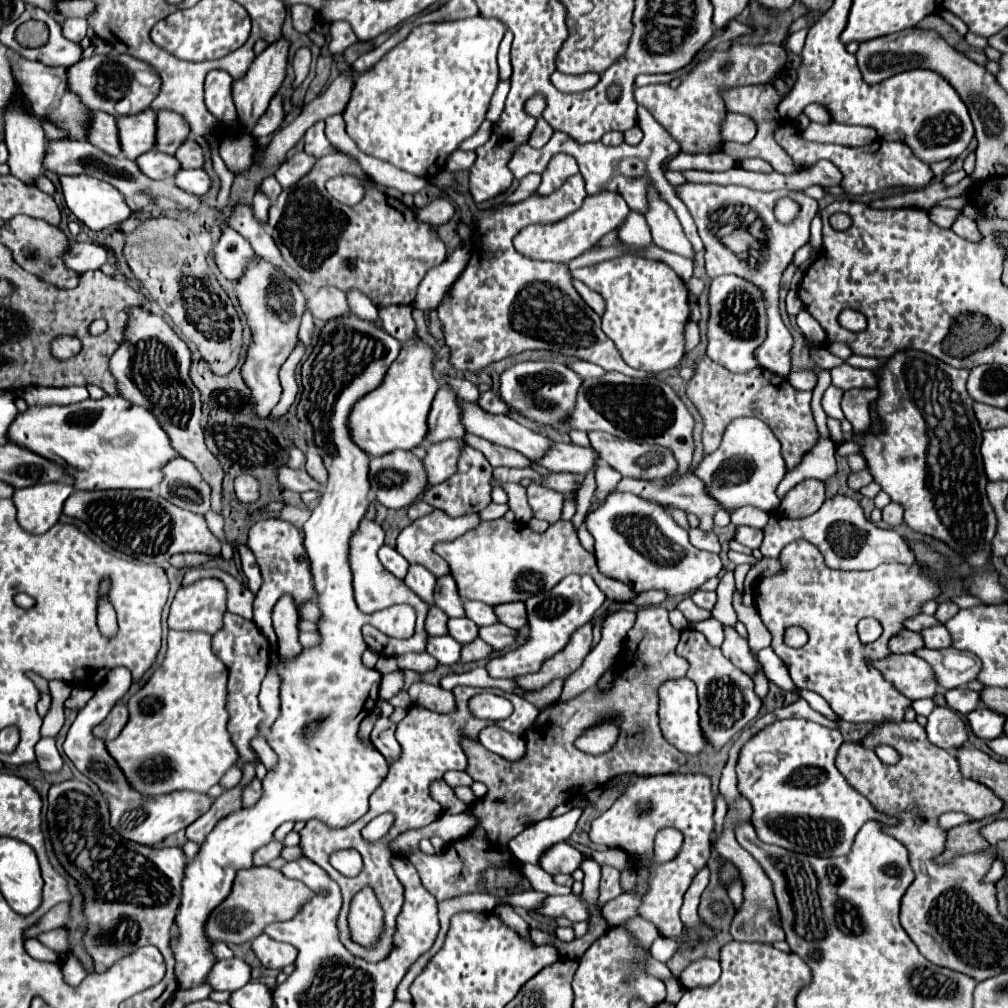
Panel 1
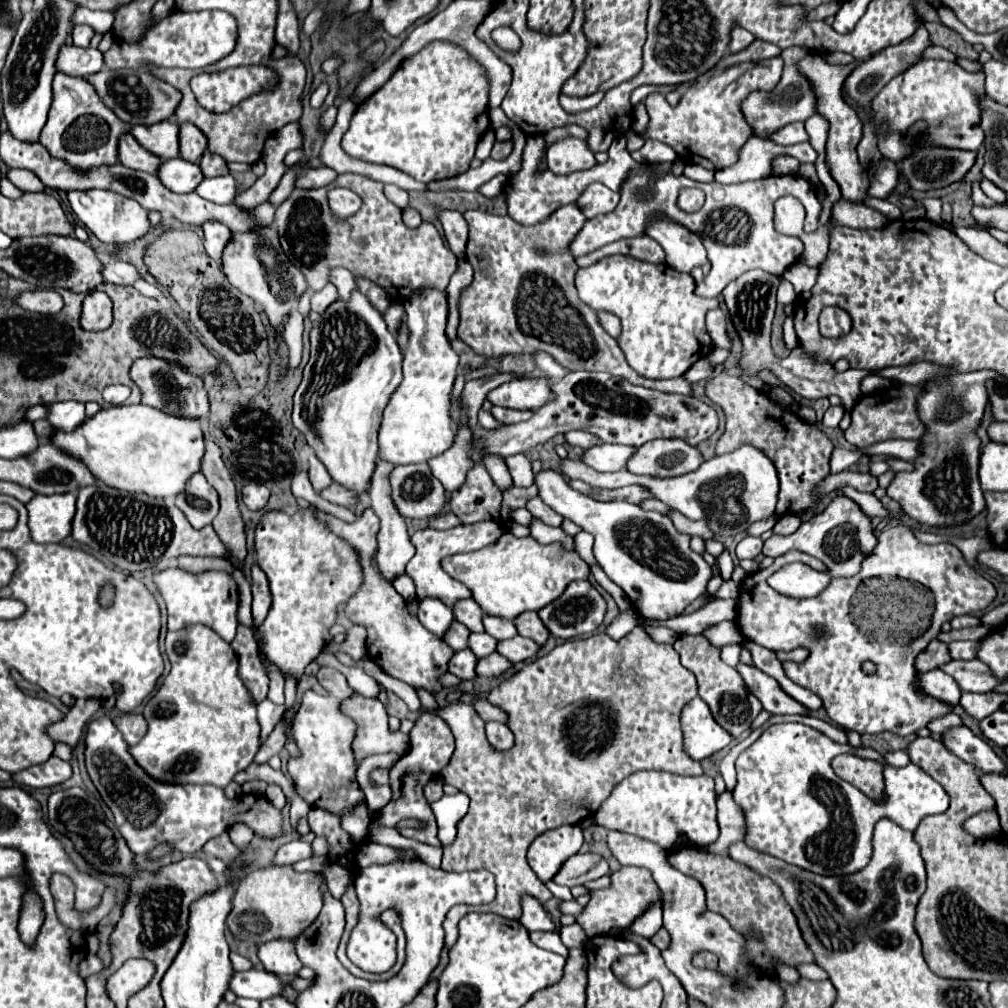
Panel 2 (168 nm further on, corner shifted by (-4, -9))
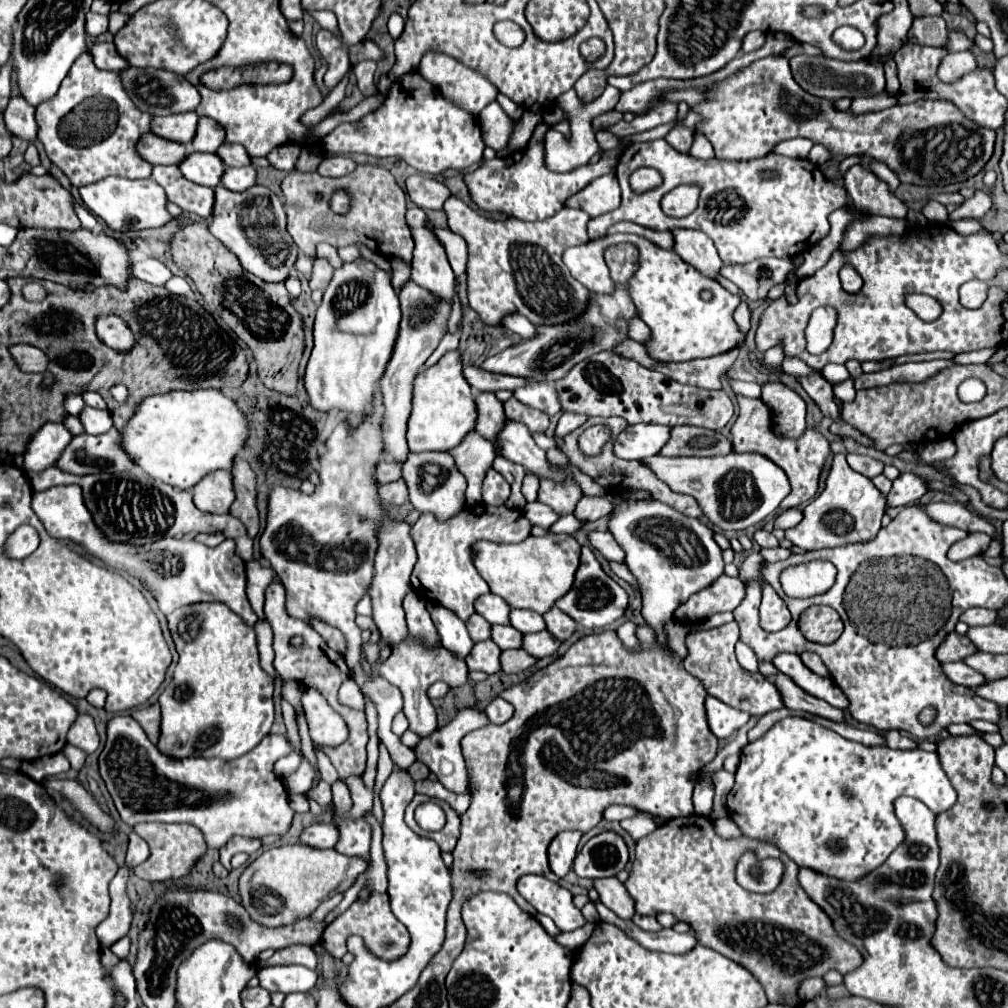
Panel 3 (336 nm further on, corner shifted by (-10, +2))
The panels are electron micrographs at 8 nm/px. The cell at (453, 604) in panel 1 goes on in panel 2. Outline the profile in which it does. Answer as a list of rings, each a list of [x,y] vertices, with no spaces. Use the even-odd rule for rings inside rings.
[[[468,598],[468,600],[462,600],[460,604],[456,604],[454,608],[454,618],[458,622],[462,622],[470,632],[484,632],[484,624],[482,624],[482,618],[484,618],[484,610],[476,604],[476,600]]]

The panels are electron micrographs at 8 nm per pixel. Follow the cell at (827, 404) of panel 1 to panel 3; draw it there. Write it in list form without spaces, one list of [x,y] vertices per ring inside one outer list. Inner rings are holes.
[[[827,364],[821,372],[822,376],[831,384],[840,383],[850,377],[846,367],[842,364]]]

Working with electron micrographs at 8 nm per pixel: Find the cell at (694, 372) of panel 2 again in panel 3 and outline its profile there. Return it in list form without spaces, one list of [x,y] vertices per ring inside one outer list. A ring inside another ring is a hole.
[[[725,375],[730,383],[731,388],[736,394],[741,394],[751,398],[761,397],[761,386],[753,382],[736,381]]]

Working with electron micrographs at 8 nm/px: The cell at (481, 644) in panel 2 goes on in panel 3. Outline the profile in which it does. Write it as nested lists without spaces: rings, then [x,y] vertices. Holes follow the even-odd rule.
[[[492,625],[490,639],[500,649],[518,649],[522,645],[522,633],[516,631],[512,625]]]

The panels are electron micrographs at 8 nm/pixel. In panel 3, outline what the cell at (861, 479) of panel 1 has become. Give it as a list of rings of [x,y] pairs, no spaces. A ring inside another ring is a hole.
[[[848,455],[848,463],[850,463],[850,467],[852,467],[854,471],[866,475],[868,479],[880,475],[882,469],[884,469],[884,463],[882,463],[882,461],[876,461],[876,459],[864,457],[864,455]]]

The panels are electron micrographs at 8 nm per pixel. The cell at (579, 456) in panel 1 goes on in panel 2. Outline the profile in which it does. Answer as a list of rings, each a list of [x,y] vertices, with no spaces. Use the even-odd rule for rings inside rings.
[[[598,444],[584,452],[582,462],[598,472],[618,472],[626,468],[626,462],[636,454],[638,448],[624,444]]]

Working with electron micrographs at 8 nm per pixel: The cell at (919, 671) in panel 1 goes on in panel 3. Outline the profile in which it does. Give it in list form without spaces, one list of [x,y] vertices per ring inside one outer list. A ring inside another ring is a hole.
[[[958,661],[958,663],[944,663],[942,669],[944,669],[944,675],[946,675],[952,683],[956,683],[956,685],[964,685],[964,687],[976,689],[978,685],[984,683],[984,677],[982,677],[978,671],[970,669],[970,667],[968,667],[966,663],[962,663],[962,661]]]

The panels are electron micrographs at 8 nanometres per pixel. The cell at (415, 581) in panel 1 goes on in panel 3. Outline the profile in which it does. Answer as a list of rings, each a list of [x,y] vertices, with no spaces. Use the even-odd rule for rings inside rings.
[[[428,601],[426,609],[438,629],[442,647],[454,651],[458,657],[466,657],[470,653],[474,641],[470,639],[464,621],[458,615],[450,613],[450,609],[446,609],[444,605],[438,605],[434,601]]]

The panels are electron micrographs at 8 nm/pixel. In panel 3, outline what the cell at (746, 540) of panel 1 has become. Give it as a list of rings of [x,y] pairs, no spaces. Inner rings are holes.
[[[758,529],[758,531],[752,535],[752,541],[754,541],[758,547],[778,547],[778,539],[776,539],[772,533],[764,531],[764,529]]]

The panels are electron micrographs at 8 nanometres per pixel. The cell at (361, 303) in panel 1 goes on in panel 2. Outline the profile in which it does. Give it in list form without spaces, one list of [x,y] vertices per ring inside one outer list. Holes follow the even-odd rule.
[[[332,268],[330,272],[332,272],[332,274],[330,274],[330,282],[338,288],[338,294],[346,300],[346,298],[350,296],[350,292],[356,290],[354,276],[352,276],[348,270],[344,270],[344,268]]]

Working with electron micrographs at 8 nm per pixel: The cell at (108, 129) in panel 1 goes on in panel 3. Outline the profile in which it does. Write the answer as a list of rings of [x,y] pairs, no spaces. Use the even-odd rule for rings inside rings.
[[[148,133],[138,141],[138,155],[150,165],[178,165],[186,157],[188,149],[176,141],[162,139],[154,133]]]

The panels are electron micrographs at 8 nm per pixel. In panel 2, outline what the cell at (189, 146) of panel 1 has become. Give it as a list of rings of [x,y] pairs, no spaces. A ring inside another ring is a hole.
[[[208,150],[204,152],[204,156],[202,156],[202,160],[200,160],[200,168],[202,168],[202,172],[204,172],[206,178],[212,178],[212,176],[226,176],[226,174],[230,174],[226,160],[224,160],[222,156],[216,156],[216,154],[208,152]]]

